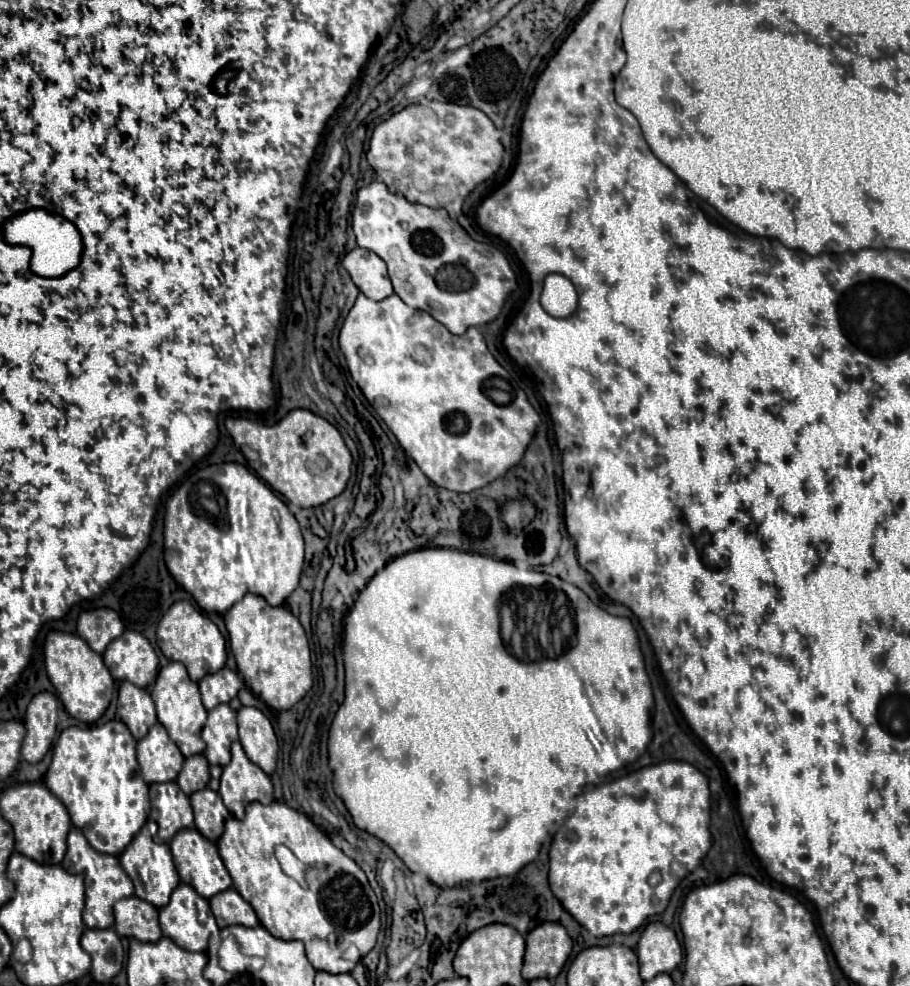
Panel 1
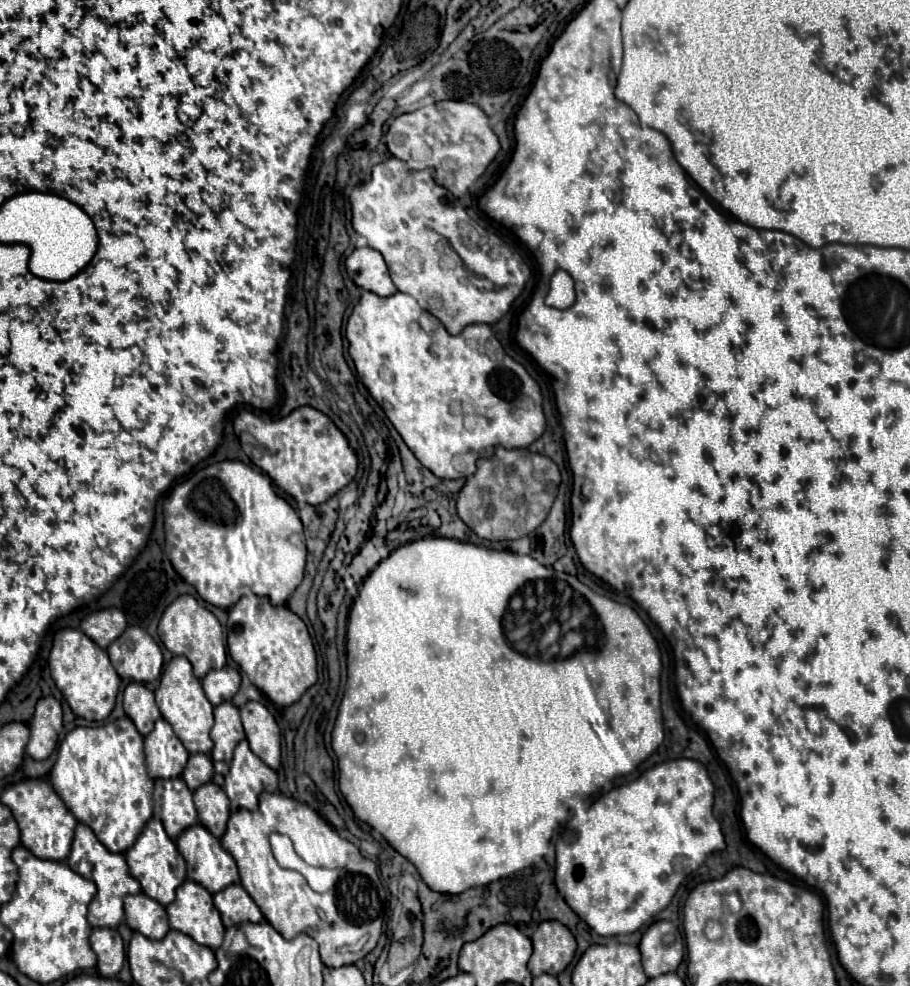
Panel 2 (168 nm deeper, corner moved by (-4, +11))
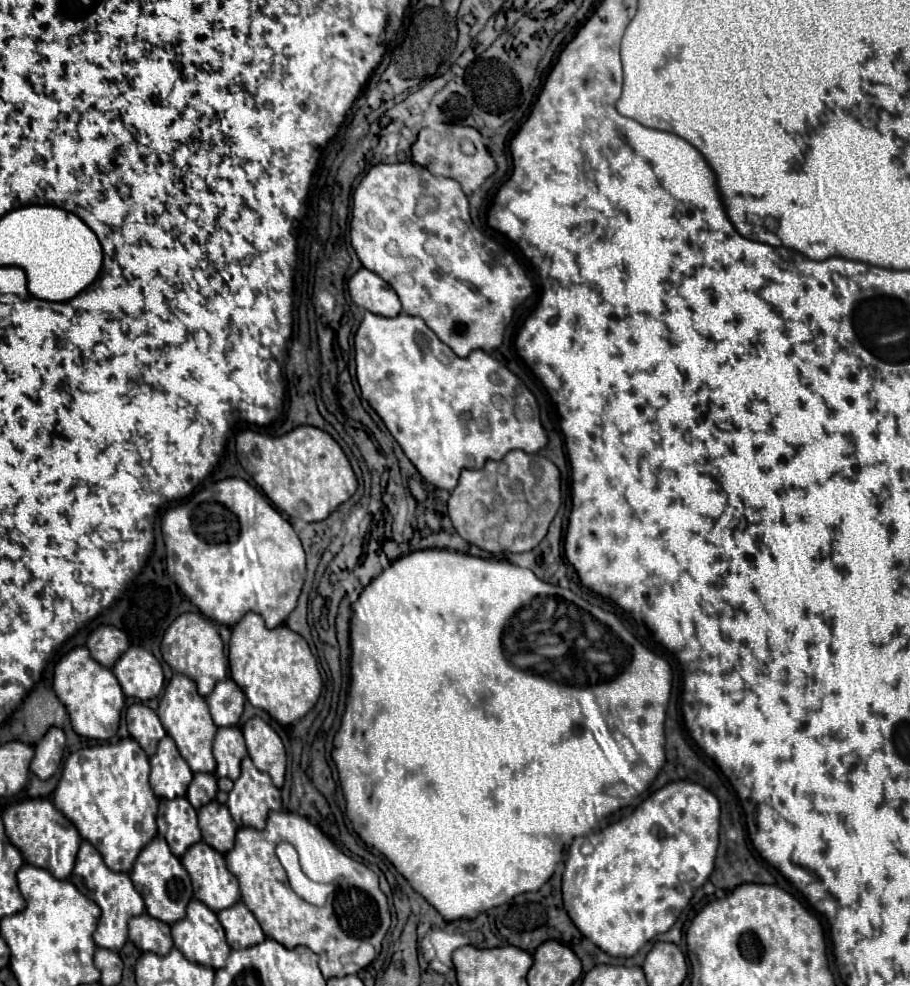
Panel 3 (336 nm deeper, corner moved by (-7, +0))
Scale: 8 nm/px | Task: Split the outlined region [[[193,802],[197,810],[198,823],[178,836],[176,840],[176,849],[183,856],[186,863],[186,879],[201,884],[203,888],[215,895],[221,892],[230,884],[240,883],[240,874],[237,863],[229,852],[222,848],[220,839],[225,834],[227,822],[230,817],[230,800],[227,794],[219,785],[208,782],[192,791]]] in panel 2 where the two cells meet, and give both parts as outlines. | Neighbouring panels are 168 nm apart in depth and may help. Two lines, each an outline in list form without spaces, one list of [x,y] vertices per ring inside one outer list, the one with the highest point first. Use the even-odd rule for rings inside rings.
[[[208,782],[192,791],[198,823],[221,839],[230,817],[230,800],[219,785]]]
[[[196,823],[183,831],[176,840],[176,849],[179,849],[179,853],[185,860],[186,879],[201,884],[212,895],[221,892],[230,884],[240,883],[240,874],[235,859],[222,848],[220,839],[212,836],[202,824]]]

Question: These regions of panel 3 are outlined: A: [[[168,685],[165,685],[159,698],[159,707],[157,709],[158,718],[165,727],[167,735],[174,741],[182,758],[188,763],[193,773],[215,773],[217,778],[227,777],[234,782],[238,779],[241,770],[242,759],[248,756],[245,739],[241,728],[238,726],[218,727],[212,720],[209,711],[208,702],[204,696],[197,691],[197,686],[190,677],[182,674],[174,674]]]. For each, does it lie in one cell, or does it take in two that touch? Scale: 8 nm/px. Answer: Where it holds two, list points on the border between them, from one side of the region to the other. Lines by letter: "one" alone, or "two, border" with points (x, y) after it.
A: two, border (218, 727), (212, 742), (212, 753), (216, 763), (215, 772)

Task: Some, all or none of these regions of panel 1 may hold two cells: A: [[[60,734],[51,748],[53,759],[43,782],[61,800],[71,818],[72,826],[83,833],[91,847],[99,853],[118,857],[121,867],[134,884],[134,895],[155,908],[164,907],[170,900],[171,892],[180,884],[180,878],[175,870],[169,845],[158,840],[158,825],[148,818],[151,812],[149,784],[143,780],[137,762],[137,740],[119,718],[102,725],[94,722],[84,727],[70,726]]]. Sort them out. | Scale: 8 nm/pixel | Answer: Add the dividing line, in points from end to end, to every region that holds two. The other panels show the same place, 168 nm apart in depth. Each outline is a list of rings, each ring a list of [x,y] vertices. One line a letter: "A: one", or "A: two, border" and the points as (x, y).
A: two, border (148, 818), (132, 837), (118, 856)

